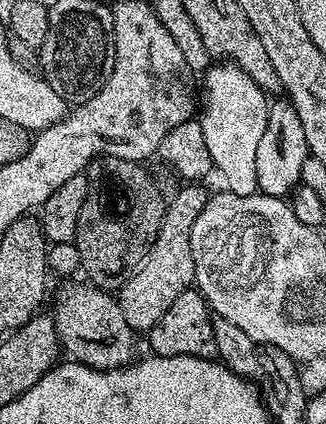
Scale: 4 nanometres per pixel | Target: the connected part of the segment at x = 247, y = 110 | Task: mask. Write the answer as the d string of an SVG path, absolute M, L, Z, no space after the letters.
M218 62L205 69L200 89L200 111L198 119L205 135L206 148L210 152L213 167L220 172L226 182L227 191L239 196L253 196L257 193L257 152L259 139L266 130L266 118L270 102L264 89L257 86L252 78L240 67L227 62Z

